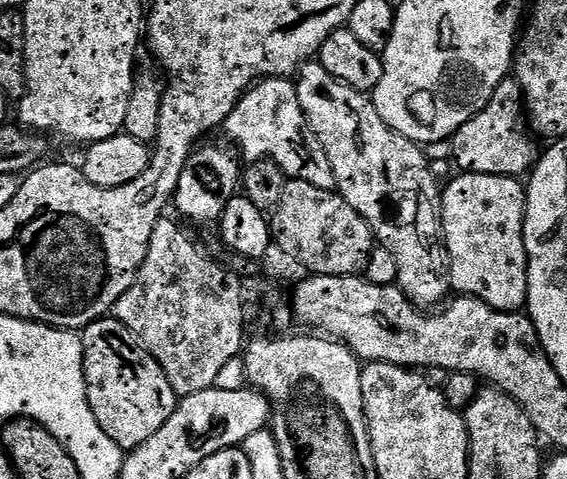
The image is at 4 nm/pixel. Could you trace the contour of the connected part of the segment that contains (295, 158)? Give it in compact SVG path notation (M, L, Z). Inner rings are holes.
M272 76L252 84L235 103L225 131L244 161L272 160L292 180L304 180L321 190L336 191L333 166L329 166L329 158L301 110L294 79Z

